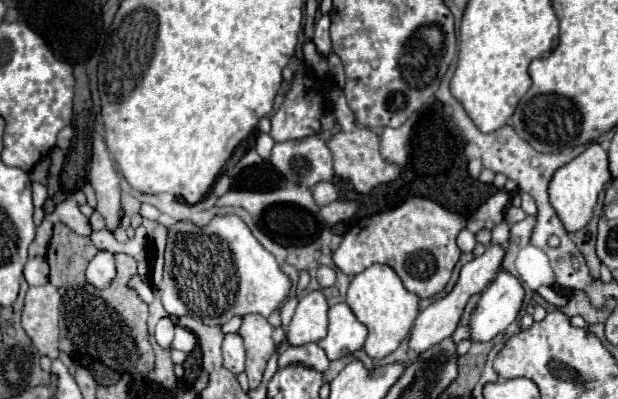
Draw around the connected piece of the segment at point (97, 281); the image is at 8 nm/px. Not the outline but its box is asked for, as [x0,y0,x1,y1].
[85,250,115,288]

